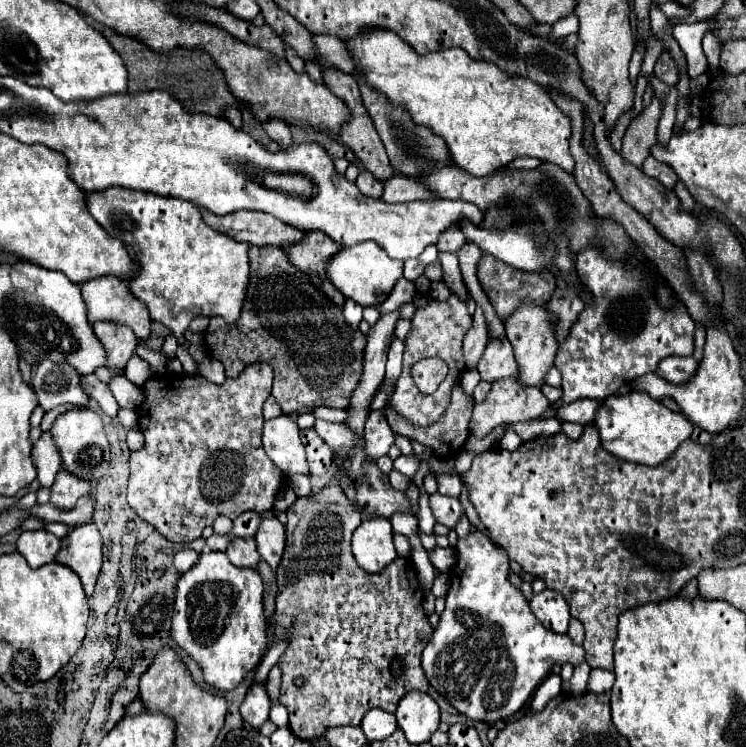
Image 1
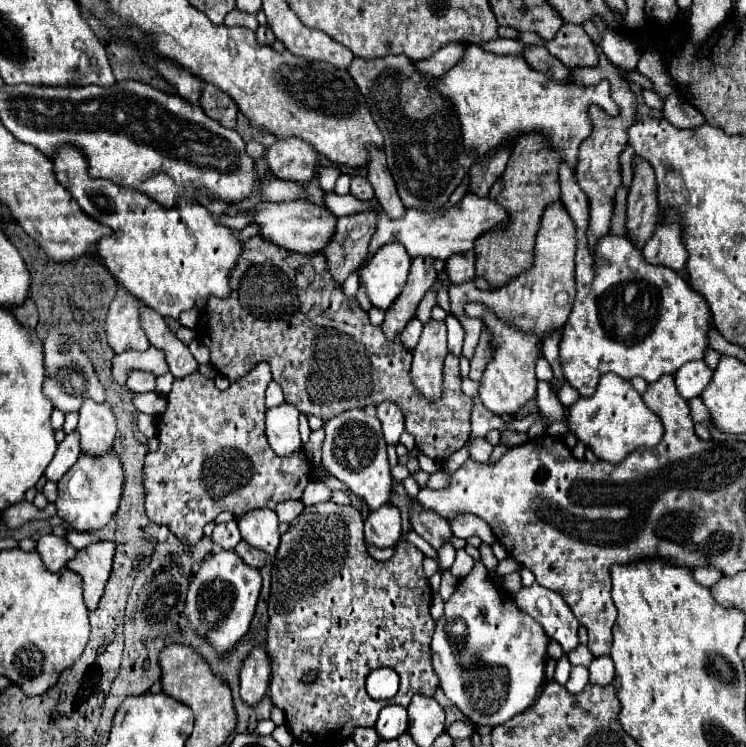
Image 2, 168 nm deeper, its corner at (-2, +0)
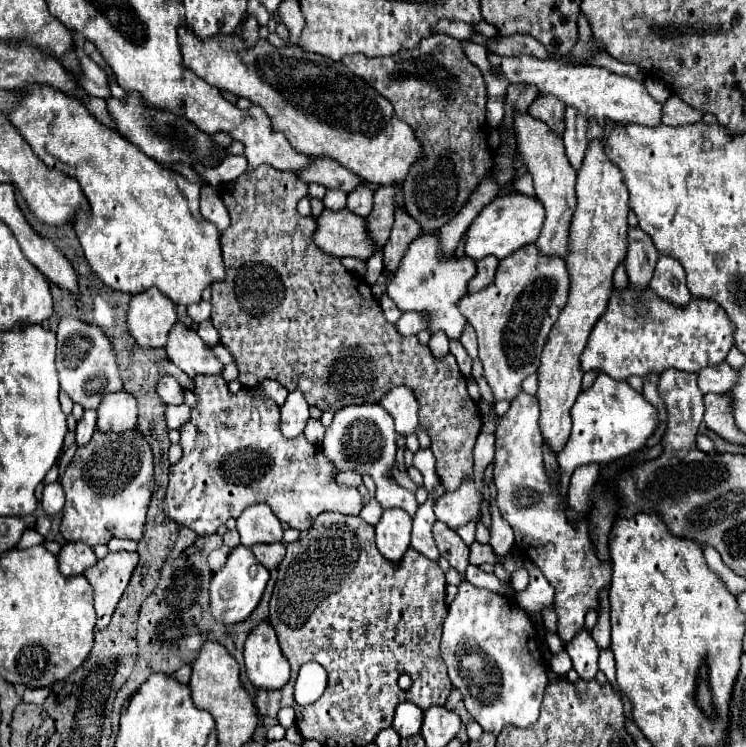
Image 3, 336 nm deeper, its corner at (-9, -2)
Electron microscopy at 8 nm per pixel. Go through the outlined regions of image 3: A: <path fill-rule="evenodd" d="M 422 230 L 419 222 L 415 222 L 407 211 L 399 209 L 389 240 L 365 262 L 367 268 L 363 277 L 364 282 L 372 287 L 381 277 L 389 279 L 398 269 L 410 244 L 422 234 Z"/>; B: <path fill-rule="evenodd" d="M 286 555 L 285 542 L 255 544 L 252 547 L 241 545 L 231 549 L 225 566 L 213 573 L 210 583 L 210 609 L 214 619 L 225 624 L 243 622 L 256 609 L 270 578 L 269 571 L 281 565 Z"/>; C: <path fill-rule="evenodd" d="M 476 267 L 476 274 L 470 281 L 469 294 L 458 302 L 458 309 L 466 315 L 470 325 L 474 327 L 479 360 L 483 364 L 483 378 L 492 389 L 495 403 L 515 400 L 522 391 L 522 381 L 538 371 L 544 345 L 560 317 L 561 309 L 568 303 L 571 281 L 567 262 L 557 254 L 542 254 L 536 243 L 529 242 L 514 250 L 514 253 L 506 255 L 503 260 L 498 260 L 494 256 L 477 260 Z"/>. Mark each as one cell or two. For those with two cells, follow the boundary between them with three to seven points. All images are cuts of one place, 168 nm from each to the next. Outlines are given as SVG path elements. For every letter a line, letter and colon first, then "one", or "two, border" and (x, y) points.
A: two, border (381, 248), (383, 262), (383, 276)
B: two, border (251, 547), (253, 555), (269, 570)
C: two, border (499, 260), (491, 282), (469, 293)

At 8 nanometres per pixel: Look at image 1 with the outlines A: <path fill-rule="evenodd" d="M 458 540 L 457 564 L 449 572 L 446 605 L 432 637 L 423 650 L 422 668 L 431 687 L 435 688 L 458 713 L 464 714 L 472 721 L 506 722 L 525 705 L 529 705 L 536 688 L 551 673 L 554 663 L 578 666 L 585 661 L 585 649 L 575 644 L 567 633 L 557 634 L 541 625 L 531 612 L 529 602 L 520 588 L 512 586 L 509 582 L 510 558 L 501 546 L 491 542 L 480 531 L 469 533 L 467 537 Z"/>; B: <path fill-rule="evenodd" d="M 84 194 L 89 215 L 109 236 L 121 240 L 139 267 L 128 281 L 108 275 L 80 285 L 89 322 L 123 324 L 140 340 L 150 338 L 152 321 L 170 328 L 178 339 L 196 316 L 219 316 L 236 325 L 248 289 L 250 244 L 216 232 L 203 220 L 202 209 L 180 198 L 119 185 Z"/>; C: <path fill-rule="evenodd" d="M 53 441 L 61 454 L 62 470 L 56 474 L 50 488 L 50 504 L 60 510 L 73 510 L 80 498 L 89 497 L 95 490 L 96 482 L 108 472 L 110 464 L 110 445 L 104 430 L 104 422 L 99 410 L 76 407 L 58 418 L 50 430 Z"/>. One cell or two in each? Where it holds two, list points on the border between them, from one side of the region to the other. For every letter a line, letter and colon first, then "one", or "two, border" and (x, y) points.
A: one
B: two, border (126, 281), (127, 288), (146, 305), (152, 320)
C: two, border (62, 470), (65, 469), (79, 478), (87, 479), (94, 486)

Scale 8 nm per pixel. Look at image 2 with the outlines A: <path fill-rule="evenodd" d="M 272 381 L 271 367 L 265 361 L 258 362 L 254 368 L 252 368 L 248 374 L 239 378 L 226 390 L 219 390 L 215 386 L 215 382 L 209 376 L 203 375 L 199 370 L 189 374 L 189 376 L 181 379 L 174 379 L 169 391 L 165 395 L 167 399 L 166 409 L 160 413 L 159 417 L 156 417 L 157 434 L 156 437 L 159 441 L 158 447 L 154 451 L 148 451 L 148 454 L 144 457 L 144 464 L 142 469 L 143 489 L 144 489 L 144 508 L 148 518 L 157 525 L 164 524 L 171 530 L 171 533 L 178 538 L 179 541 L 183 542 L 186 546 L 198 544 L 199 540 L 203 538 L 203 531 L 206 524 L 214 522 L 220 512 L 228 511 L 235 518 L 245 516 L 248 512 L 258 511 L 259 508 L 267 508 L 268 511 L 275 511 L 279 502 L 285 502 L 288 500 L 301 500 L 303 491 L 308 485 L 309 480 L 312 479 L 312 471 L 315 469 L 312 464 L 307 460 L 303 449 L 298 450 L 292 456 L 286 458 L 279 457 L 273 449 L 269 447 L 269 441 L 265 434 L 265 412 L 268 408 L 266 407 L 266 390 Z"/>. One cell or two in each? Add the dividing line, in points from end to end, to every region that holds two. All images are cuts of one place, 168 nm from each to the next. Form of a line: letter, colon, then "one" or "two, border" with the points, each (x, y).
A: one

